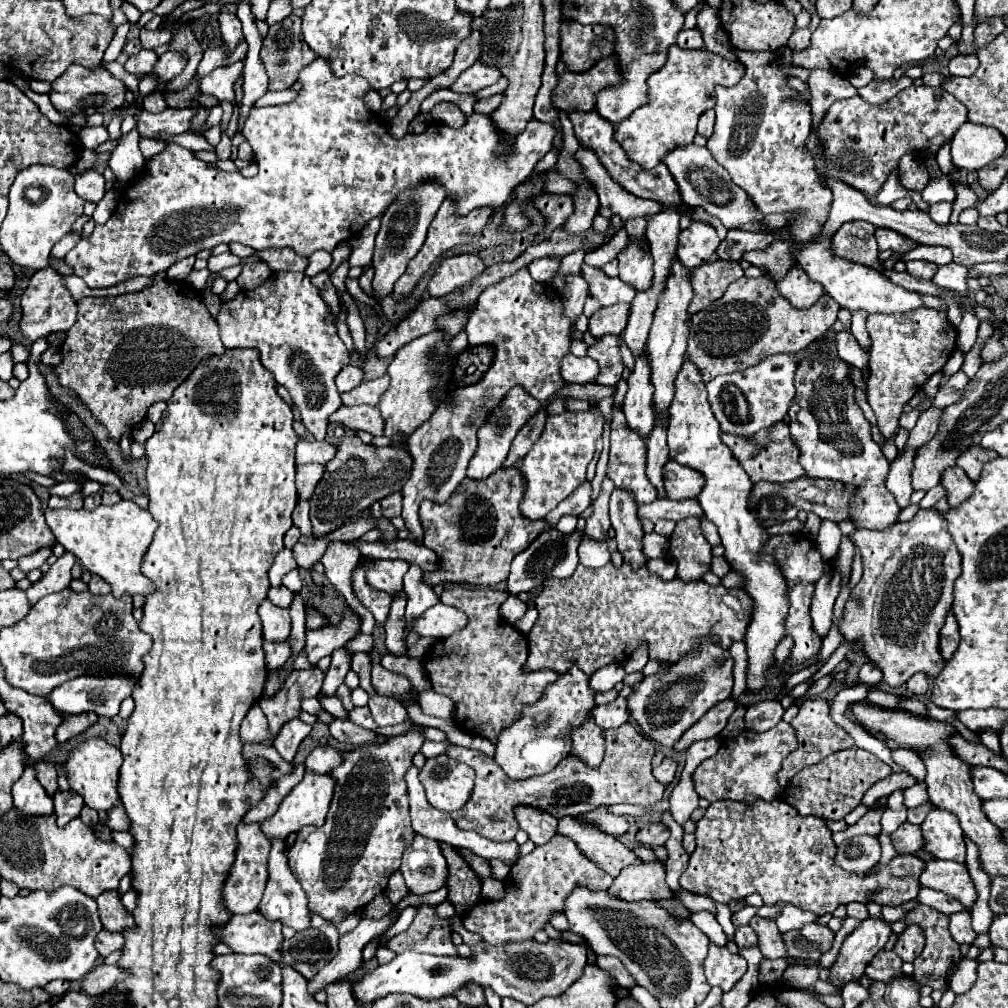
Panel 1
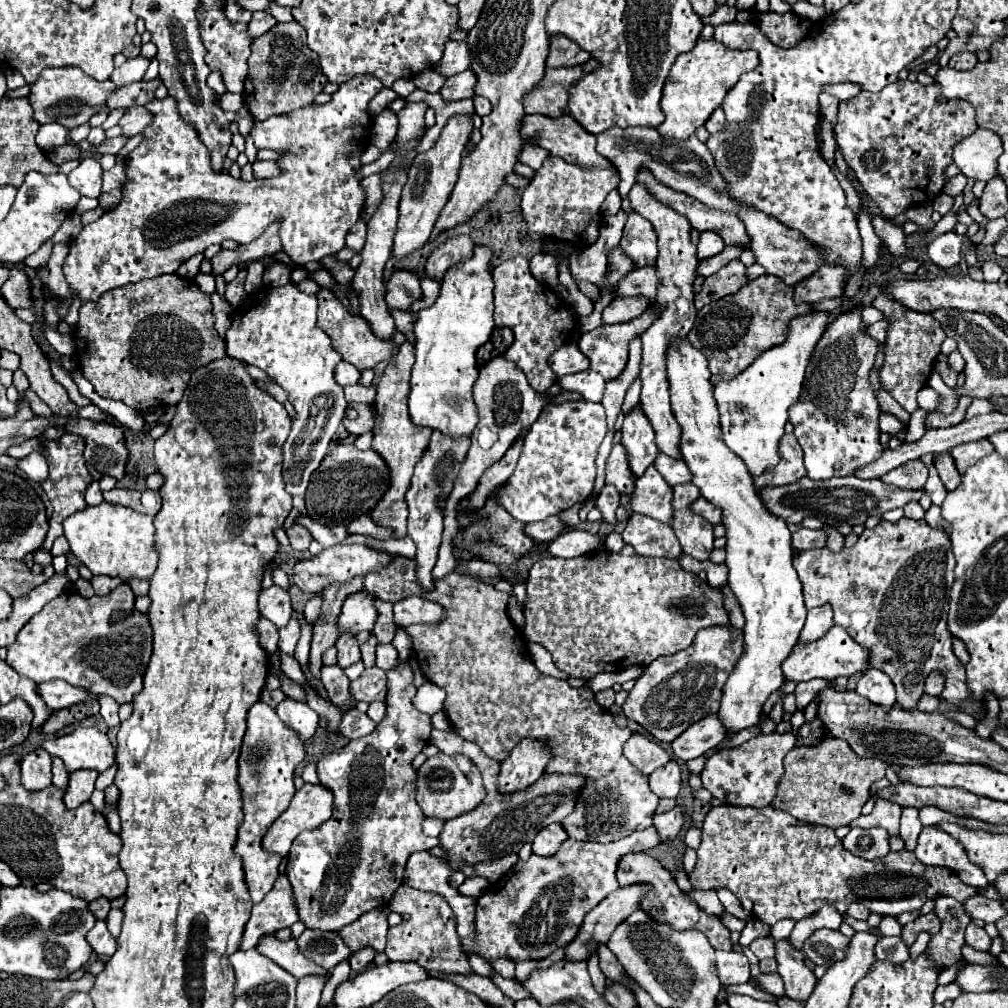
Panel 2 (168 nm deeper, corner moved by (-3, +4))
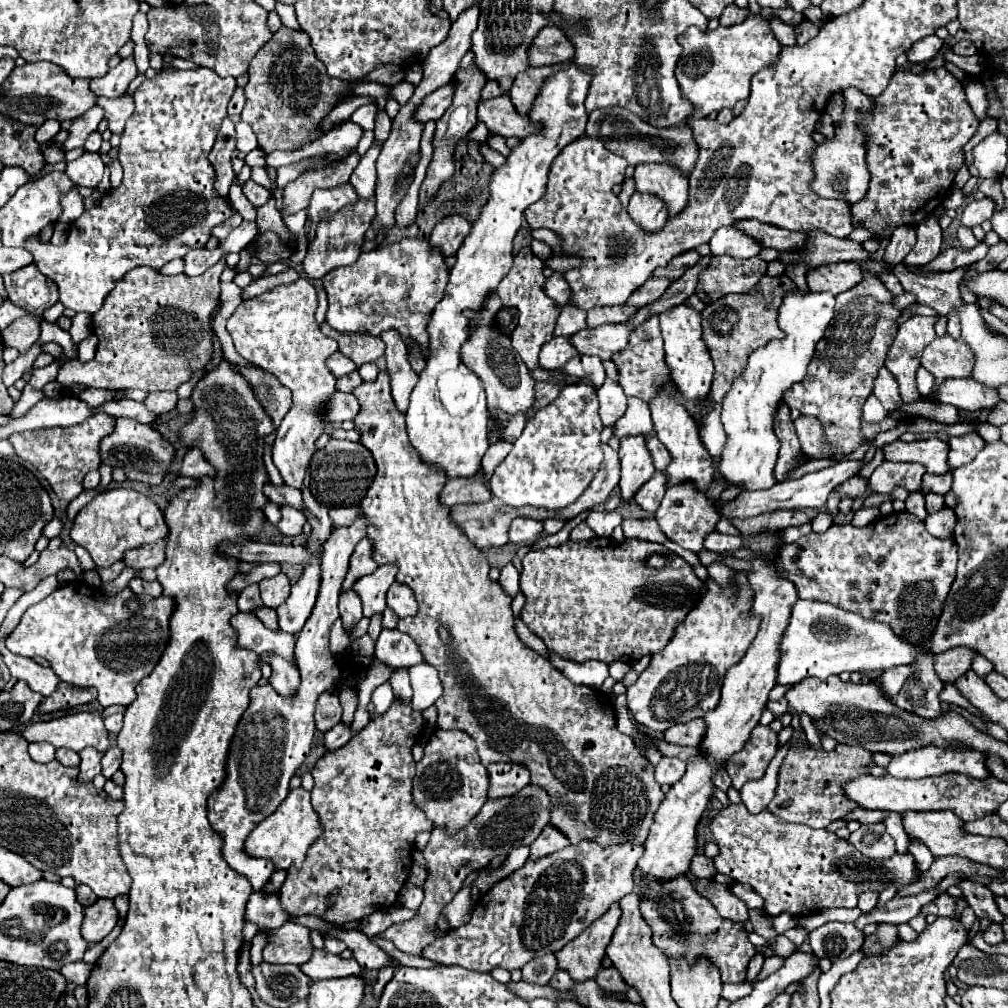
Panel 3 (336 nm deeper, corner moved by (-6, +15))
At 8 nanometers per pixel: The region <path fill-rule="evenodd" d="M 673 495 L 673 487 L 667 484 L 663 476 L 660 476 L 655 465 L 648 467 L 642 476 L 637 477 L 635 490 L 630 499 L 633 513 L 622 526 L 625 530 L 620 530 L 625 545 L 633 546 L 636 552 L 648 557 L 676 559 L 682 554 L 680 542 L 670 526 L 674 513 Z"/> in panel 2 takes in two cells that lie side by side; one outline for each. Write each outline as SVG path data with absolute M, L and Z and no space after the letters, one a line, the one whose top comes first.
M652 465L642 476L637 477L630 508L633 513L647 515L670 525L674 513L673 495L673 487L667 484L657 467Z
M632 513L622 528L625 528L625 530L620 530L625 545L633 546L635 551L642 554L642 556L676 559L682 554L680 542L673 528L670 525L663 524L663 522L659 522L659 520L654 520L647 515Z

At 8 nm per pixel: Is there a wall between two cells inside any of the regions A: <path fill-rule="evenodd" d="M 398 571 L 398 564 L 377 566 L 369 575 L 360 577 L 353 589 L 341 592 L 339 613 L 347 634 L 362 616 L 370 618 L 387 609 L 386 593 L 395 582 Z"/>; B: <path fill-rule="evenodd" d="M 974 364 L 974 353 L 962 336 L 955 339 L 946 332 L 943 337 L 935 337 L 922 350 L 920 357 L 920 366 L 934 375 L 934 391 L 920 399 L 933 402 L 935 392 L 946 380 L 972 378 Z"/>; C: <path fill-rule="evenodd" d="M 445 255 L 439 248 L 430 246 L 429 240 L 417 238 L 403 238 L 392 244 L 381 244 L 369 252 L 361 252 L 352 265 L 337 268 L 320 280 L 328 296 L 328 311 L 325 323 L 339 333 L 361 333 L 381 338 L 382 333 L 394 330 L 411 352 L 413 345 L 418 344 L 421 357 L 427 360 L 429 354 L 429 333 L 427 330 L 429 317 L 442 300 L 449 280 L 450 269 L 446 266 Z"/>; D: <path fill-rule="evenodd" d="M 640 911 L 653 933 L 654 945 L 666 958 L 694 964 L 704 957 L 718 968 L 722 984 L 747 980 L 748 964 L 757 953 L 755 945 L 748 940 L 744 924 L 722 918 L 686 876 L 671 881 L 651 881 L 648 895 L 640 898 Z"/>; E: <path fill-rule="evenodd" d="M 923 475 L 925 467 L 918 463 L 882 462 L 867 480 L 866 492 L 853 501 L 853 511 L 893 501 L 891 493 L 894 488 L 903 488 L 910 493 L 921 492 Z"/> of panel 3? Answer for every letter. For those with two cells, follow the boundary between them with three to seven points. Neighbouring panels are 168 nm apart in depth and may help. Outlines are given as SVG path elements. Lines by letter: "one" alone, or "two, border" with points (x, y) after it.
A: two, border (352, 590), (361, 601), (363, 615)
B: one
C: one
D: one
E: two, border (890, 494), (888, 492), (872, 492), (861, 503), (863, 506)

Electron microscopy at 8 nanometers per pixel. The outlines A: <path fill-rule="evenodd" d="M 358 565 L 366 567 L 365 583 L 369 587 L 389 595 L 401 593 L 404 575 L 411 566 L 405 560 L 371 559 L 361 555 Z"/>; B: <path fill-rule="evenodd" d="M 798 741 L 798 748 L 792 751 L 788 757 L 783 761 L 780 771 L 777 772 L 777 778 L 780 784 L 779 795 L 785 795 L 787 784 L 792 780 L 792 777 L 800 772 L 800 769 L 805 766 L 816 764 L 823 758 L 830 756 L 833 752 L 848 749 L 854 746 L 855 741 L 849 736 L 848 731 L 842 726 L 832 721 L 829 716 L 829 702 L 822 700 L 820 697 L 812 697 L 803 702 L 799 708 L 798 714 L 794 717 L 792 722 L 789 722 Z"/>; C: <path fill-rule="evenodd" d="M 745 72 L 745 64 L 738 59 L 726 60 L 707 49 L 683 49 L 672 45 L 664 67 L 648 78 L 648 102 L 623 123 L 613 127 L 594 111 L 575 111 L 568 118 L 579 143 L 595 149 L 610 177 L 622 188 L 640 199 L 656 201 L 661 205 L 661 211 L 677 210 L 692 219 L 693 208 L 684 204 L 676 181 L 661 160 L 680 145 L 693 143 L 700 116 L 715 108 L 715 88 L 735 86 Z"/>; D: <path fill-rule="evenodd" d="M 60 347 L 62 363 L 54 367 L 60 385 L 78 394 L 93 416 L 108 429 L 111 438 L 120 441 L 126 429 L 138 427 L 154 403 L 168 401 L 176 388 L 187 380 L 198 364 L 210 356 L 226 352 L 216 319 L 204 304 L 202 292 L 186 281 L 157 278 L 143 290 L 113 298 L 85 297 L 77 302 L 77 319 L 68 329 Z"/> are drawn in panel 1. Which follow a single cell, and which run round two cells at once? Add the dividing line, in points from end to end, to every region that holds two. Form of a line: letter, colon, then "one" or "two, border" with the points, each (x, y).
A: one
B: one
C: two, border (614, 127), (614, 138), (632, 160), (643, 168), (651, 168), (660, 163)
D: one

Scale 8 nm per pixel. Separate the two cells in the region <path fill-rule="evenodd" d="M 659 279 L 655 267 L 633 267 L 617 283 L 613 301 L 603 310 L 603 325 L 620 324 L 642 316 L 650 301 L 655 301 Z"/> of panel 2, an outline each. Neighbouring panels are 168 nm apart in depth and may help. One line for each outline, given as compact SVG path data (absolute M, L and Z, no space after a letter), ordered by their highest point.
M633 267L625 277L617 283L613 290L614 297L643 296L655 301L659 279L655 267Z
M643 296L615 297L603 310L603 325L620 324L642 316L649 304L649 298Z

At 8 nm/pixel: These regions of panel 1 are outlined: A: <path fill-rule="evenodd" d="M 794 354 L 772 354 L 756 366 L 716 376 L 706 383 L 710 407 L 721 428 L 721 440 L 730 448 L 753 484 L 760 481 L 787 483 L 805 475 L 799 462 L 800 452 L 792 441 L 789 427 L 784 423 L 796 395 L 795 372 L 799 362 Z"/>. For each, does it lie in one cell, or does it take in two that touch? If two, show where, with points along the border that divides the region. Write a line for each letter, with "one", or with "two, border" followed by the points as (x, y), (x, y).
A: two, border (783, 422), (776, 423), (769, 430), (760, 432), (751, 439), (721, 433)

